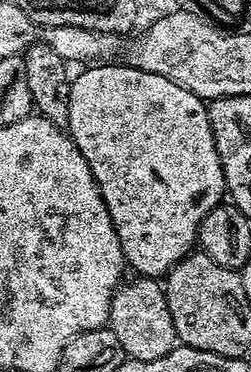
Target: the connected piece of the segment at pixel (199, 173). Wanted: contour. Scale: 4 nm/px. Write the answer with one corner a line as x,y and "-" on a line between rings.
91,64
86,67
88,70
81,71
77,76
74,75
69,92
69,118
66,129
75,142
76,148
81,152
81,156
85,156
85,160
95,177
95,182
99,185
101,196
109,208
109,216
113,220
115,231
121,240
124,263
130,269
132,266
136,270
136,275
159,280
166,275
168,270
173,269
182,258
187,257
196,249
199,229
208,212
224,201
227,181
223,175
223,168
204,99
177,84
173,84
173,80
169,80
165,76
157,76
153,72
138,70
135,66
126,64
120,64
120,66
105,65
109,64

